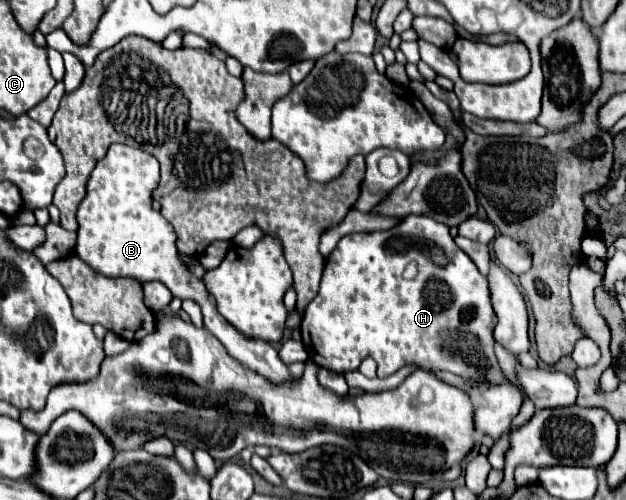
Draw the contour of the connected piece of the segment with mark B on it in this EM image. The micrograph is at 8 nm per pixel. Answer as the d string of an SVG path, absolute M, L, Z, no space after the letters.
M124 144L110 146L108 154L92 170L86 196L76 212L78 238L74 256L104 276L128 276L140 280L142 284L150 280L166 284L174 296L182 300L190 298L200 304L204 314L204 328L224 344L232 358L272 382L284 382L292 378L270 342L250 338L238 332L238 328L234 328L230 322L222 320L222 314L216 308L216 300L210 296L204 282L194 278L184 266L176 248L176 232L172 224L152 208L152 194L158 188L158 180L158 160L154 156Z

